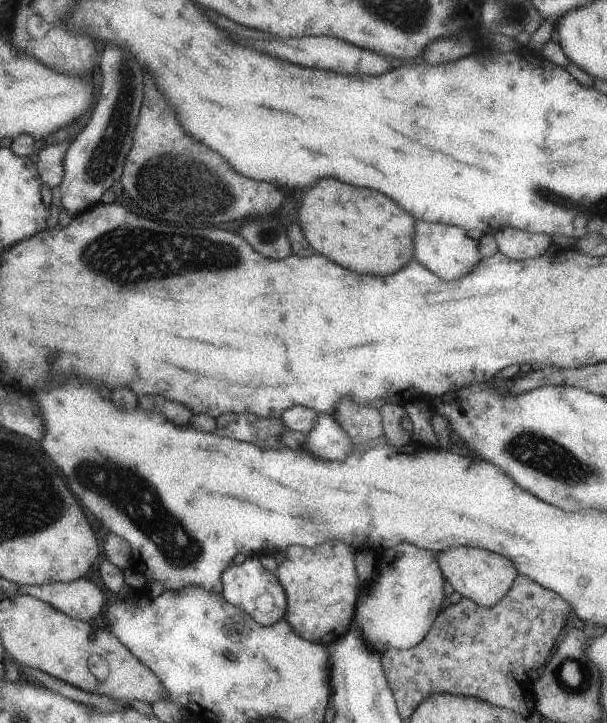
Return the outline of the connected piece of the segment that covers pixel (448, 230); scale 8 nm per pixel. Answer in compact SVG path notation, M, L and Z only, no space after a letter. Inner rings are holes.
M417 220L413 234L413 258L423 266L429 266L429 270L433 270L433 274L437 274L439 278L455 280L461 278L467 270L473 270L473 266L477 266L477 262L481 260L481 254L477 250L476 240L467 236L461 227Z

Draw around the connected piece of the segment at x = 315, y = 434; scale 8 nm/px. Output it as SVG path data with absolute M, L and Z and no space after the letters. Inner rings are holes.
M317 413L313 428L305 435L305 448L321 460L341 460L353 452L351 438L332 415L325 413Z

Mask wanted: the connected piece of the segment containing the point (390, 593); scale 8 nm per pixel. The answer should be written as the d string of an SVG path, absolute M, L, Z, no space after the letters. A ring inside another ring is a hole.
M407 543L396 544L379 556L375 578L361 588L361 600L356 601L355 626L361 630L369 650L381 654L389 649L411 648L423 641L443 602L443 575L436 557L436 552Z

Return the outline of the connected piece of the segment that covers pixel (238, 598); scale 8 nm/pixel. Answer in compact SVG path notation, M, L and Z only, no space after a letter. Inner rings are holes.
M247 557L240 564L231 563L225 568L221 574L223 589L220 593L229 604L244 610L261 626L271 626L283 619L286 612L287 595L279 583L271 572L267 572L267 569L255 560L255 557Z

